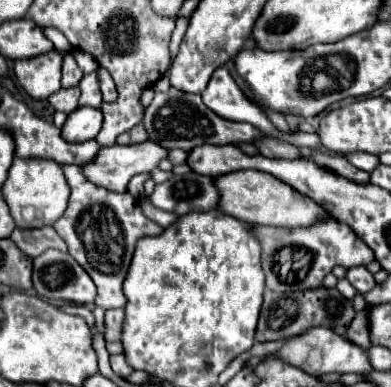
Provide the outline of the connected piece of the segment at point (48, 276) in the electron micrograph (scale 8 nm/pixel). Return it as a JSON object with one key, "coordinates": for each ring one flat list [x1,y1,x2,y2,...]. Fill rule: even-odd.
{"coordinates":[[48,249,32,259,32,283,40,297,72,303,94,303,96,285,90,275,64,251]]}

